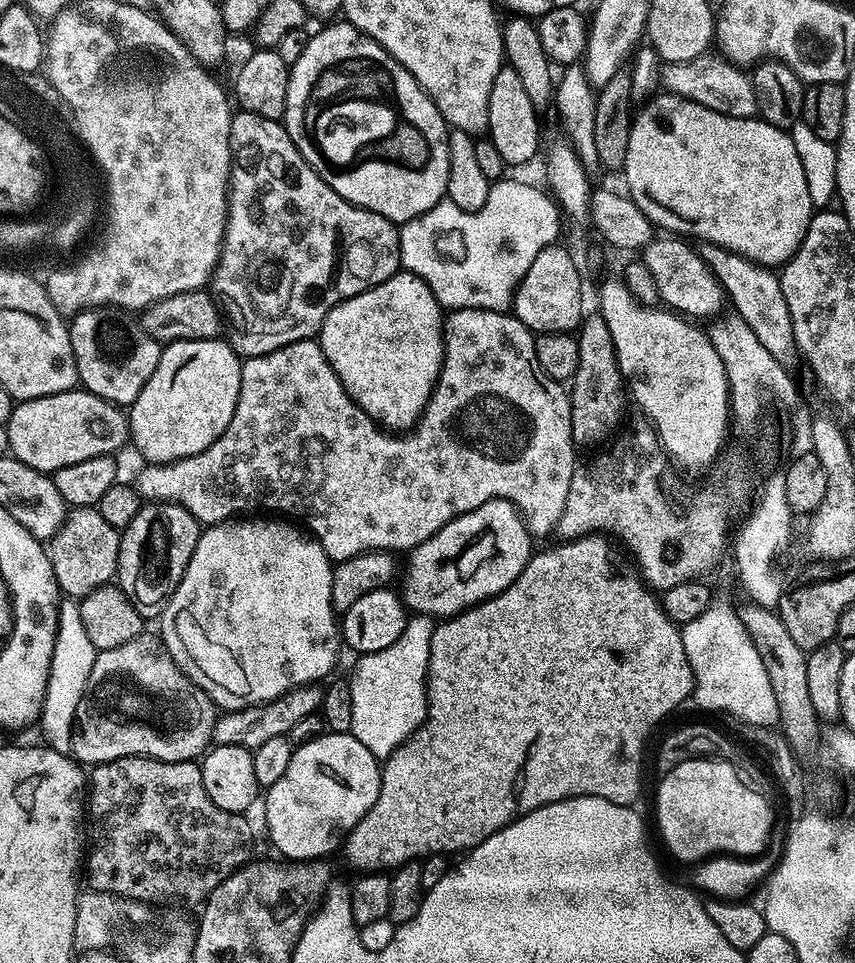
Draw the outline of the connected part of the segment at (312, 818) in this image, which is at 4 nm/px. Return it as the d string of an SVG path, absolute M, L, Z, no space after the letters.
M331 732L315 736L299 745L290 758L290 766L282 773L282 778L274 782L263 793L264 824L268 827L268 836L285 861L319 860L331 857L331 852L343 845L352 828L366 813L374 802L378 802L380 793L380 770L382 764L377 756L370 754L358 738L347 732Z

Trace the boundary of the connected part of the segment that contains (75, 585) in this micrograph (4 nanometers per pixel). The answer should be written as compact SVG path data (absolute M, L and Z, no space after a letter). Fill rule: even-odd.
M96 506L72 508L65 515L64 524L52 537L47 553L61 593L65 597L83 598L115 577L120 553L120 532L106 522Z

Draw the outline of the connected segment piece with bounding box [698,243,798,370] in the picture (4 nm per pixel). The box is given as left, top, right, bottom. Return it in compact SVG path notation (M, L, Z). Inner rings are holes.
M701 243L698 248L699 254L704 259L704 264L716 275L721 289L732 299L735 315L741 316L758 334L758 342L770 350L770 354L781 364L785 370L792 370L796 360L798 364L798 353L794 342L794 326L790 322L790 310L786 306L786 298L782 298L782 286L780 277L771 267L755 264L745 256L734 254L717 244Z

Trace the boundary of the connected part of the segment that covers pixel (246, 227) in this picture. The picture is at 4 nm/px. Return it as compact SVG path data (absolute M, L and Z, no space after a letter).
M237 111L230 126L231 170L228 175L228 220L224 223L224 240L220 244L220 261L212 270L210 292L218 301L223 315L234 327L226 332L226 339L232 345L236 355L241 358L250 356L268 356L282 346L290 346L299 340L313 339L319 333L322 322L334 306L338 306L346 298L354 294L362 294L378 282L386 282L395 272L401 271L400 262L400 230L392 221L369 208L362 208L342 198L330 185L317 174L301 152L293 144L288 131L281 121L262 118L258 114Z

